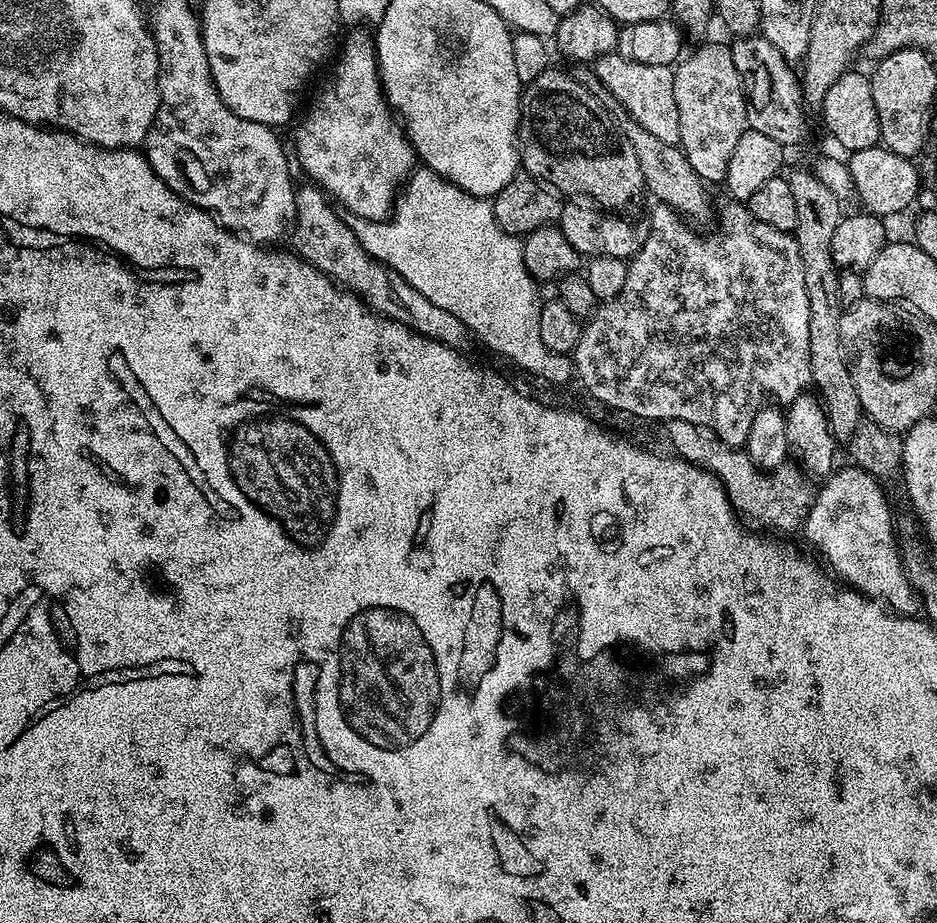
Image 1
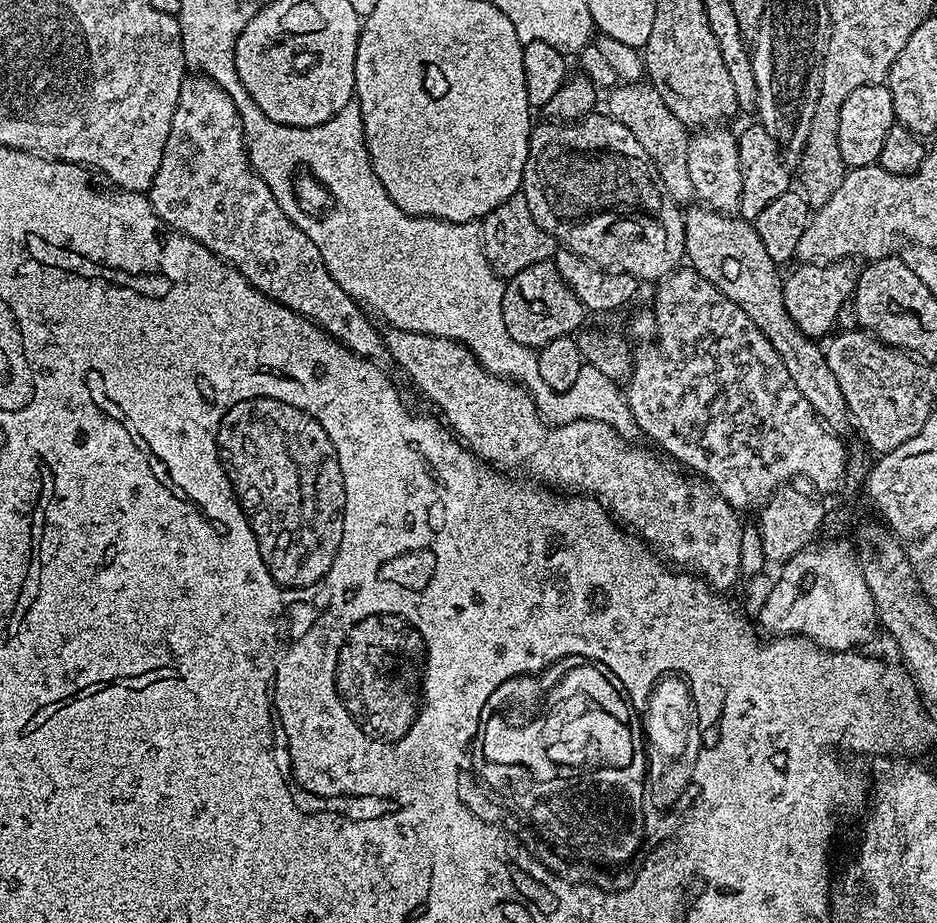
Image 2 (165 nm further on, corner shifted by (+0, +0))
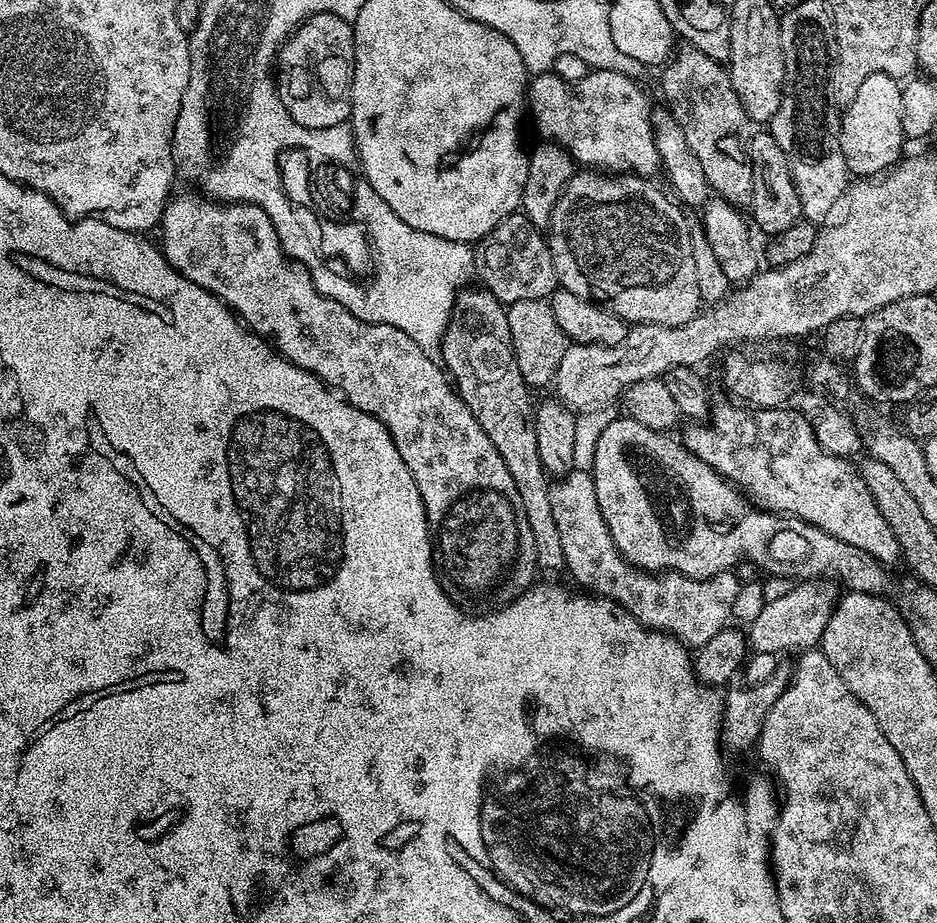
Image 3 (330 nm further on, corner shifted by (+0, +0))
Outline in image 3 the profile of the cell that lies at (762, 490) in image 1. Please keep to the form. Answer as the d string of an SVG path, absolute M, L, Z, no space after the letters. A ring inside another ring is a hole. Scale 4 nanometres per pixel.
M575 470L569 472L567 476L557 479L549 487L548 497L550 498L550 511L554 513L554 523L558 526L558 538L562 538L562 554L566 572L569 572L580 583L577 585L581 589L612 600L613 603L625 608L645 628L667 632L669 636L676 637L681 644L692 650L703 647L712 636L729 623L734 598L738 598L741 581L735 580L731 571L718 572L715 576L709 576L707 580L695 580L680 572L653 574L645 572L643 568L633 568L620 555L618 546L614 546L614 538L610 538L610 530L602 518L602 510L598 510L598 498L594 494L591 472Z

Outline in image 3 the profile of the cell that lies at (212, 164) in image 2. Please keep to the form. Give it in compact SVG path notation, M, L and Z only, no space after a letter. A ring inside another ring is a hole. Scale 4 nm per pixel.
M203 194L196 196L178 196L173 195L164 206L164 212L160 216L158 233L160 232L159 243L162 245L162 251L165 258L190 282L202 286L210 294L214 294L226 307L232 309L237 317L256 335L265 337L269 344L276 349L280 355L286 357L294 366L314 374L329 388L340 393L348 403L353 404L358 410L378 418L382 426L394 438L394 446L398 446L398 454L402 454L402 462L410 470L414 482L418 486L418 494L424 503L426 510L426 522L428 523L428 535L432 537L432 547L434 549L434 564L438 569L439 575L443 577L449 585L453 584L460 592L465 592L468 596L484 596L487 592L492 592L495 588L500 588L500 592L507 598L515 598L520 595L526 588L531 588L537 579L538 565L536 563L536 547L534 546L534 534L530 530L530 522L526 522L526 510L522 506L522 498L518 498L518 490L514 487L514 478L510 478L510 470L506 470L506 462L502 462L502 454L494 450L494 442L478 426L474 414L462 402L459 392L456 391L453 381L446 375L445 369L435 360L431 360L410 338L410 334L402 334L398 326L386 326L385 324L371 324L362 322L362 318L354 318L342 302L334 298L326 298L312 281L312 273L308 268L304 269L296 260L288 260L284 253L285 245L279 238L279 234L274 230L274 224L264 210L253 204L229 204L227 202L217 202L208 199Z

